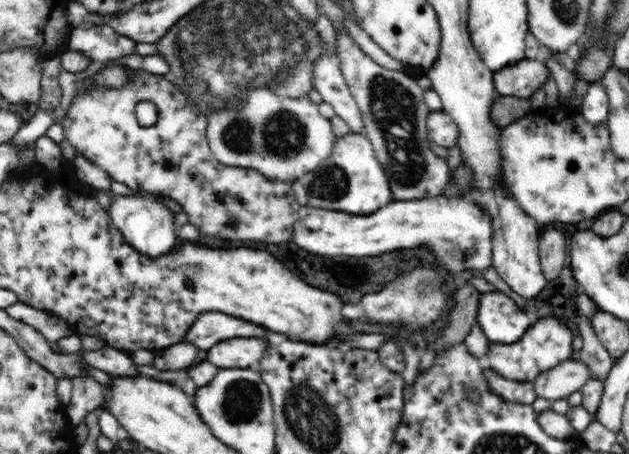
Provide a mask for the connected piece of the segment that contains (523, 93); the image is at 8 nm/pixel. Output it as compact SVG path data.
M522 59L512 66L495 71L493 83L498 95L530 98L552 76L542 60Z

